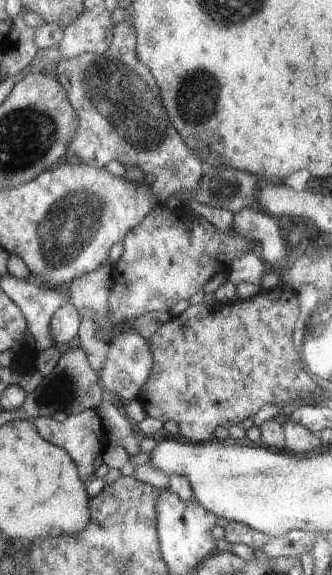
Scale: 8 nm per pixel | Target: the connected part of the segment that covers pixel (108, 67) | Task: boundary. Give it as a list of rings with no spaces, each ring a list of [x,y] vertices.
[[[127,20],[121,21],[121,23],[117,23],[114,25],[113,29],[111,29],[111,41],[109,41],[109,47],[105,49],[104,53],[95,54],[93,53],[83,53],[83,55],[79,55],[79,57],[73,57],[73,59],[63,59],[63,61],[57,61],[51,68],[50,71],[53,73],[57,82],[61,85],[61,88],[65,91],[65,97],[71,105],[71,109],[73,109],[73,113],[75,113],[75,117],[77,117],[77,129],[75,129],[75,133],[73,133],[73,137],[69,139],[69,143],[65,145],[65,154],[64,157],[72,157],[75,156],[79,159],[80,163],[90,167],[97,168],[105,168],[106,165],[111,161],[117,161],[124,167],[139,167],[143,174],[152,174],[156,177],[154,181],[154,188],[157,193],[157,197],[159,199],[163,199],[165,195],[169,195],[171,191],[175,190],[175,185],[178,187],[185,187],[187,191],[191,191],[191,189],[195,189],[197,187],[197,183],[201,182],[201,175],[203,175],[205,171],[205,164],[200,160],[197,160],[183,145],[179,135],[177,135],[177,131],[173,129],[173,125],[169,123],[169,117],[167,117],[165,113],[165,109],[161,107],[161,99],[159,99],[159,91],[158,85],[154,81],[153,77],[150,75],[147,67],[145,65],[141,65],[139,61],[137,61],[137,57],[135,57],[135,37],[133,35],[133,29],[131,29],[131,25],[127,23]]]

